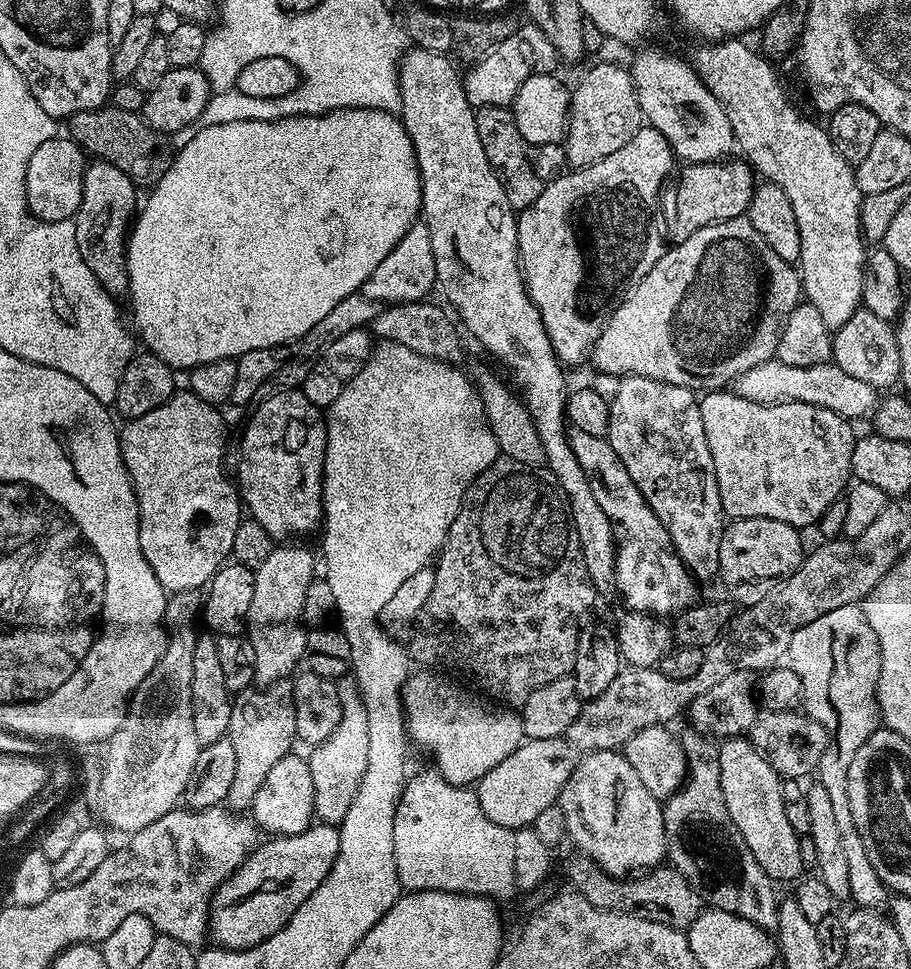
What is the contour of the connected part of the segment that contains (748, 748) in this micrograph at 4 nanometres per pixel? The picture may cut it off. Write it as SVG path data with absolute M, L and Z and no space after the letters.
M728 738L721 744L724 745L720 748L720 756L718 755L720 788L725 794L734 825L738 826L755 861L772 881L799 881L805 875L804 852L800 849L801 837L792 829L790 818L786 818L782 778L751 739Z

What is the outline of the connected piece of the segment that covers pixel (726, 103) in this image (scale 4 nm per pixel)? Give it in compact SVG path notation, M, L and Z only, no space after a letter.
M725 38L711 46L700 46L704 48L697 50L695 60L700 79L726 110L735 143L745 152L743 155L747 163L759 175L761 172L767 183L777 184L786 198L790 198L790 206L794 206L794 218L798 218L798 234L802 238L798 271L803 295L807 303L818 310L822 322L826 322L830 330L840 329L843 324L850 322L852 315L861 307L866 283L866 237L864 229L860 227L862 193L856 181L856 169L846 162L846 158L842 158L842 154L838 154L827 131L821 125L819 128L814 121L807 120L788 101L775 70L767 64L769 61L759 51L756 53L754 49L747 48L742 41L740 38Z

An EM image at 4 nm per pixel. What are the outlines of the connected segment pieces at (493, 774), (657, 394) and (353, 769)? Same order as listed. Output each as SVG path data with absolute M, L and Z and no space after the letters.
M525 739L520 748L514 750L514 754L510 754L510 758L502 758L502 762L498 762L498 766L494 766L494 770L487 772L475 785L474 791L478 798L478 806L482 806L482 814L486 814L486 818L490 818L490 822L503 828L517 830L535 825L538 814L542 814L542 810L553 807L559 801L564 783L570 778L577 763L577 749L573 748L567 739Z
M625 376L621 379L618 394L611 400L610 426L608 427L607 440L612 443L613 450L618 454L620 461L626 466L630 478L640 488L640 492L648 499L648 504L658 514L658 518L664 523L664 529L668 531L668 537L672 540L672 546L680 555L685 567L690 569L693 577L700 576L715 577L718 572L720 562L720 535L724 533L726 527L726 517L722 510L722 498L718 494L718 482L714 474L714 458L710 458L710 446L706 442L706 430L702 430L702 414L700 413L700 401L697 393L692 393L691 387L682 384L671 384L670 382L658 382L654 378L645 376Z
M343 685L340 688L339 701L342 703L342 720L326 742L317 744L311 749L312 754L309 754L307 759L311 769L311 781L314 782L313 813L321 823L334 825L339 825L352 805L354 794L357 793L362 774L366 770L370 743L370 737L367 735L366 708L359 692L353 685Z

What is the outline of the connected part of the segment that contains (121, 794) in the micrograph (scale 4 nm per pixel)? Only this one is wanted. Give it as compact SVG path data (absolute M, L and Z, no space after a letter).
M199 591L175 593L165 603L164 623L171 629L168 632L168 646L158 666L154 666L154 670L146 674L146 678L132 693L124 720L106 742L105 748L108 749L104 752L104 760L102 759L98 799L100 812L104 815L103 823L109 829L117 828L123 834L131 834L150 826L150 822L158 822L158 818L173 811L181 803L186 782L190 782L190 774L194 774L194 762L198 762L201 746L194 735L194 710L190 690L190 682L194 679L194 646L198 635L197 629L192 629L191 624L195 620L197 623L201 612L202 596Z

